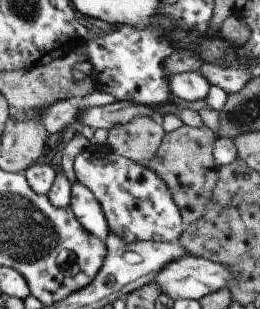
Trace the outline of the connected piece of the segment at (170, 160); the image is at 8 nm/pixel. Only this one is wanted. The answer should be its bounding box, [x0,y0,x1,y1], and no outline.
[142,125,218,226]

